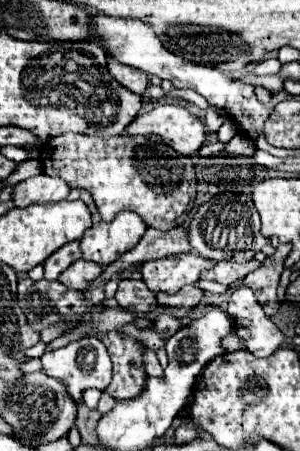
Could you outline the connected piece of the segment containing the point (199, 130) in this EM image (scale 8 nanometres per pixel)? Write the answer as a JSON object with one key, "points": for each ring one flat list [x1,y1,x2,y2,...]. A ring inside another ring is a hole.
{"points":[[158,104,128,124,126,134,160,136,168,146,184,156,194,156,206,142,204,122,182,104]]}

